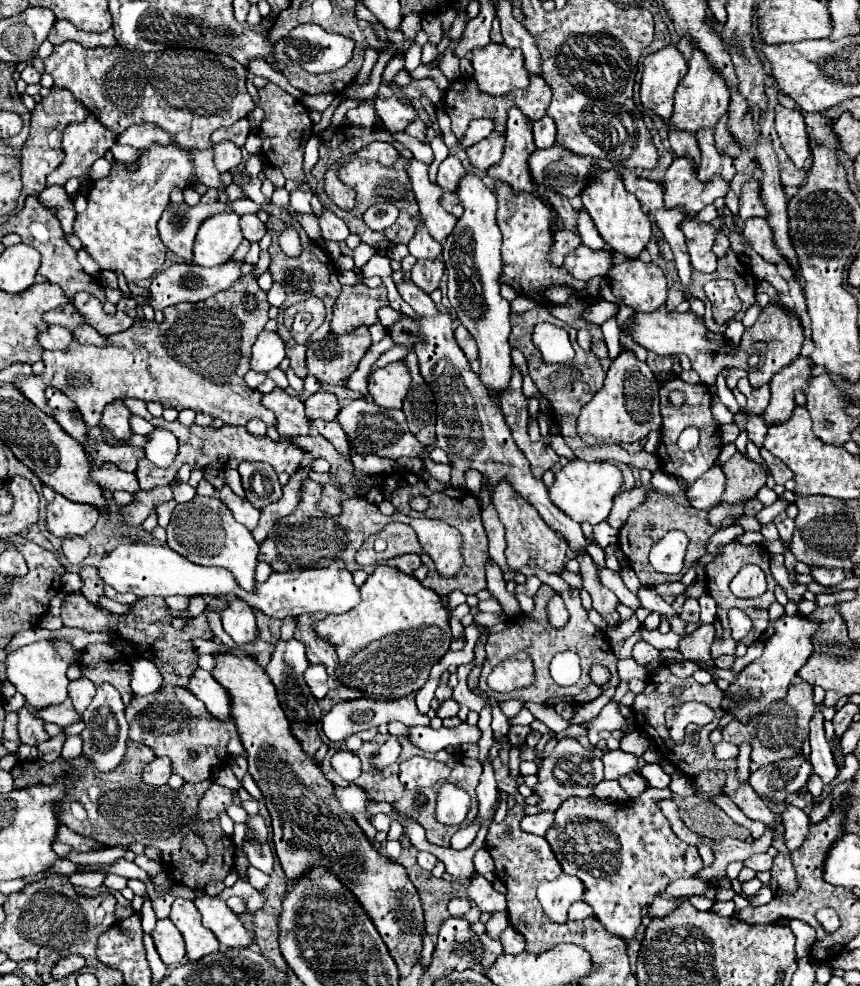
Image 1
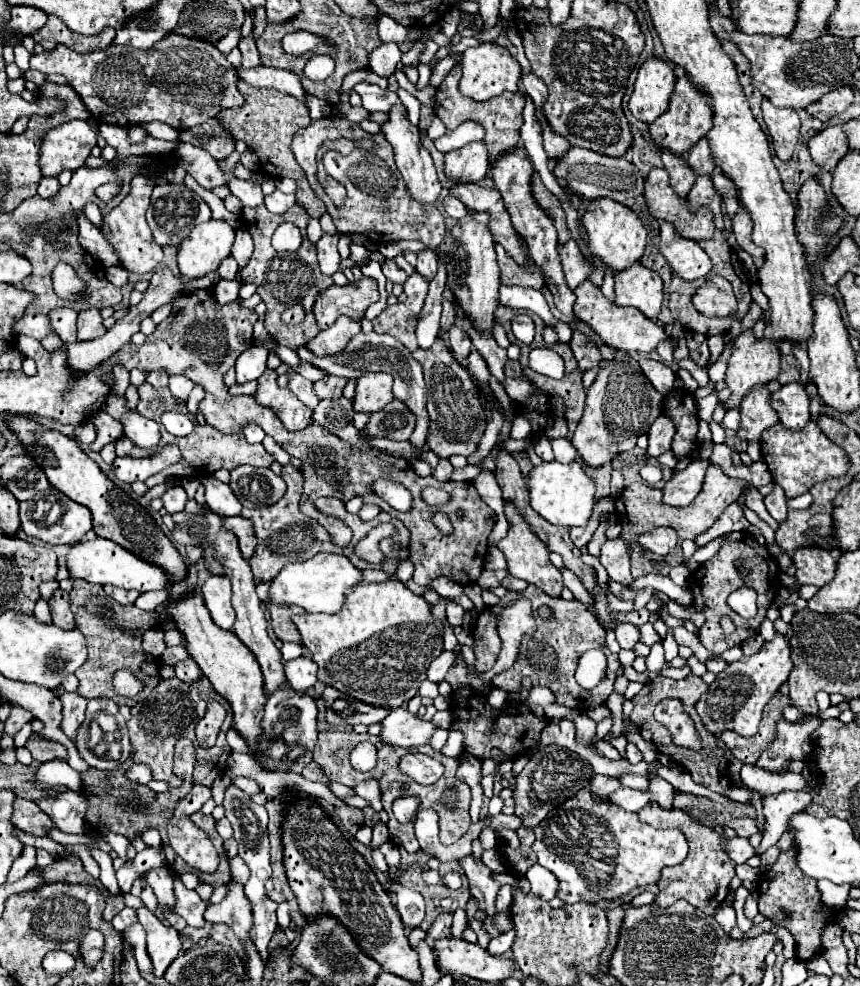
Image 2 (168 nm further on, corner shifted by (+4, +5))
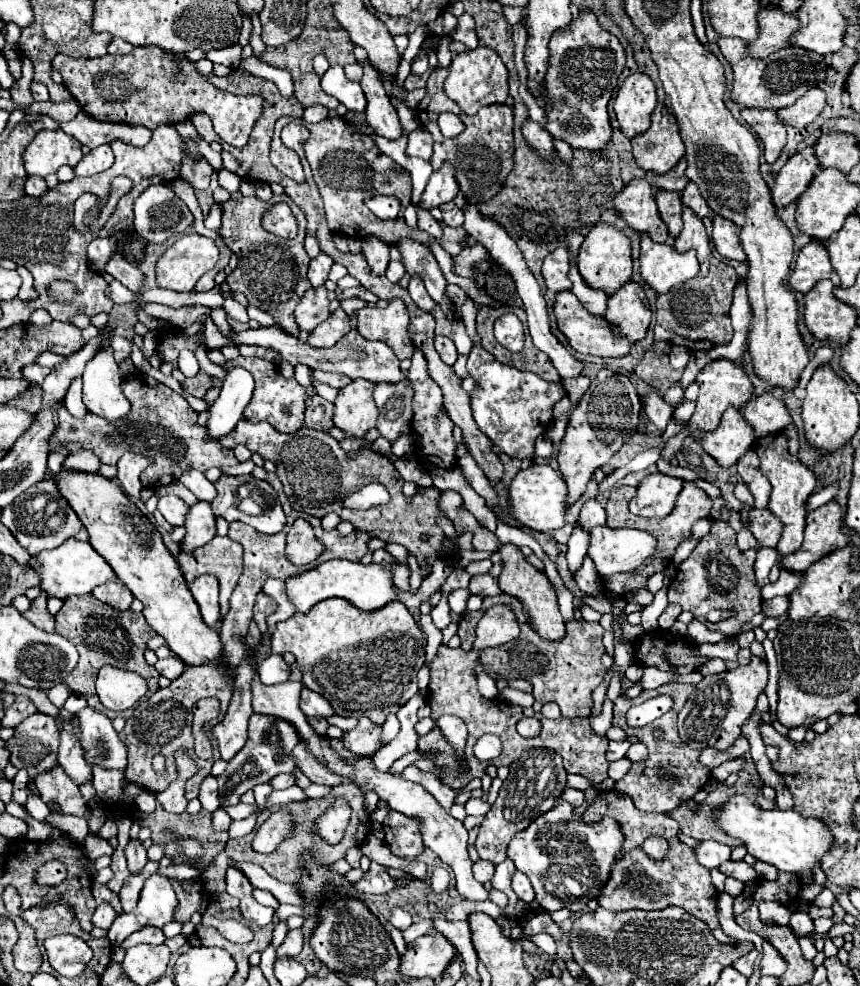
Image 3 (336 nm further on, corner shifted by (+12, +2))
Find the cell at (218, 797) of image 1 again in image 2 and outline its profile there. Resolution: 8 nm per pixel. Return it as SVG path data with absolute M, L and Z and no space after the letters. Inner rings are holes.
M194 785L192 791L178 803L174 817L168 825L168 839L172 849L190 865L204 873L212 873L218 867L218 853L204 833L190 821L190 815L200 811L202 805L212 799L212 789Z

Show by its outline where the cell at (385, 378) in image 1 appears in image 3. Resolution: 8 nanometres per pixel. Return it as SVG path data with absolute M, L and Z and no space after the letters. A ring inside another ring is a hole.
M352 380L348 386L340 388L334 400L334 426L340 428L346 438L364 440L364 436L376 428L378 408L372 400L374 382Z

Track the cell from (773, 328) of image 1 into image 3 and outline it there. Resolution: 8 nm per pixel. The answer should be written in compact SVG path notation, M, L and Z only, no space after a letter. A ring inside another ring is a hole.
M714 360L714 362L706 364L698 372L694 382L700 386L700 394L696 398L696 410L694 410L692 418L688 420L688 430L690 432L694 432L694 430L712 432L718 426L718 422L720 422L722 414L726 412L728 404L734 406L734 408L746 406L746 402L752 398L752 390L754 390L748 376L746 376L746 372L742 370L742 366L738 366L730 360Z

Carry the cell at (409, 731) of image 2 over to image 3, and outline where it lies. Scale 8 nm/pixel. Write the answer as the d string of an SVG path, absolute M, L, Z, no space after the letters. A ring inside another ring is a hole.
M360 718L358 726L352 730L344 730L340 740L342 746L354 754L374 754L378 750L378 738L380 738L382 728L374 726L374 722L370 722L368 718Z

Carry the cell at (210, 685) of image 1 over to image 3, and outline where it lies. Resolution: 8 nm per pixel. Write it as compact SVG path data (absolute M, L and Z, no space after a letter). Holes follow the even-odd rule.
M168 656L164 660L158 660L154 664L154 668L158 670L158 674L162 674L162 676L166 676L170 680L176 680L176 678L180 678L180 674L184 672L186 666L184 666L184 662L178 656Z

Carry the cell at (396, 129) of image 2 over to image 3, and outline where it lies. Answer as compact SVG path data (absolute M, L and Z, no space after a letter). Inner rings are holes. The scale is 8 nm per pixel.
M364 64L360 86L366 96L366 110L364 110L366 124L370 124L378 136L384 136L388 140L400 138L402 126L398 120L396 108L392 106L390 96L386 94L378 72L370 64Z

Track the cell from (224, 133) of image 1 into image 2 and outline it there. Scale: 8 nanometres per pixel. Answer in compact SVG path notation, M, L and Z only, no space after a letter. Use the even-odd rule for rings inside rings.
M214 117L198 127L192 127L190 131L182 131L180 139L198 147L206 147L206 151L210 151L210 155L214 155L218 161L226 159L236 145L234 137L228 133L228 127L220 125L220 121Z

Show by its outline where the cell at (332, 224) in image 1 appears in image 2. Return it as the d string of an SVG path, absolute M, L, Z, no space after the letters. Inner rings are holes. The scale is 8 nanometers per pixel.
M324 233L320 237L320 241L316 243L316 249L318 249L318 263L320 263L320 269L324 275L334 275L338 271L338 263L340 263L340 255L338 255L338 249L336 249L336 243L340 239L340 233Z

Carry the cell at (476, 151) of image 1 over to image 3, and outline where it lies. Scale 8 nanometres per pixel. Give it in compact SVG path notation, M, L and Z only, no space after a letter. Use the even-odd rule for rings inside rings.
M442 166L442 170L436 170L430 176L430 182L424 194L420 196L418 206L422 206L424 210L432 210L444 202L454 200L456 194L458 194L458 184L454 182L454 170L450 170L450 166Z

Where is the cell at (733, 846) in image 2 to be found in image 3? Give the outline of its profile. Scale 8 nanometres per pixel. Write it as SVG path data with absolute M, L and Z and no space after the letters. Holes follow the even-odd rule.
M700 842L694 848L696 860L706 868L718 868L722 862L730 860L730 848L720 842Z

